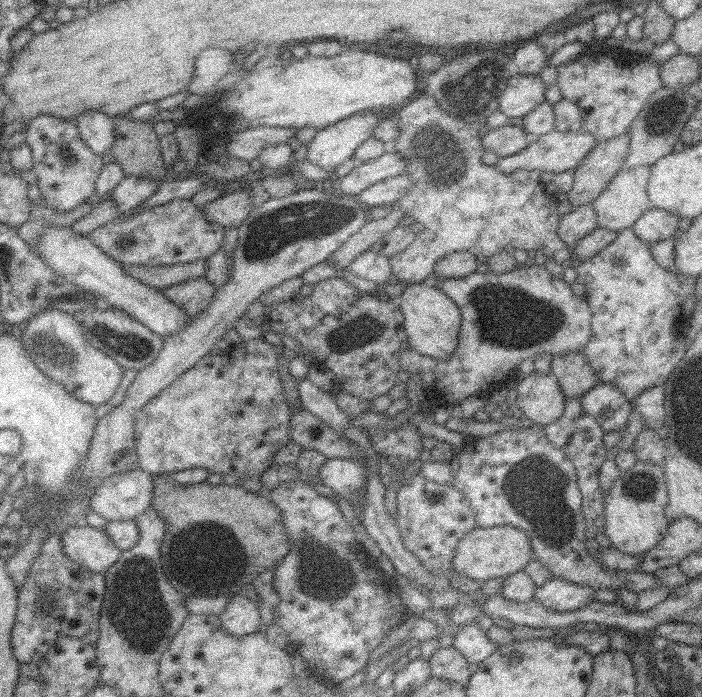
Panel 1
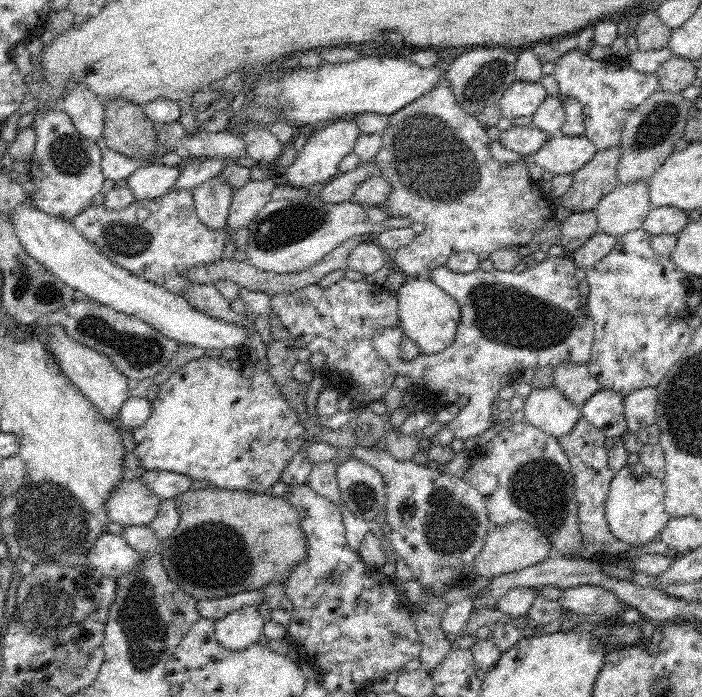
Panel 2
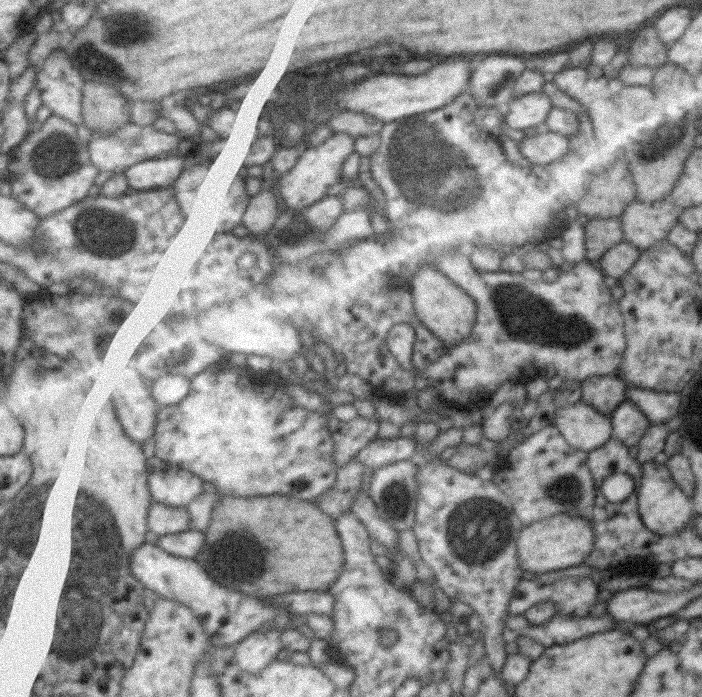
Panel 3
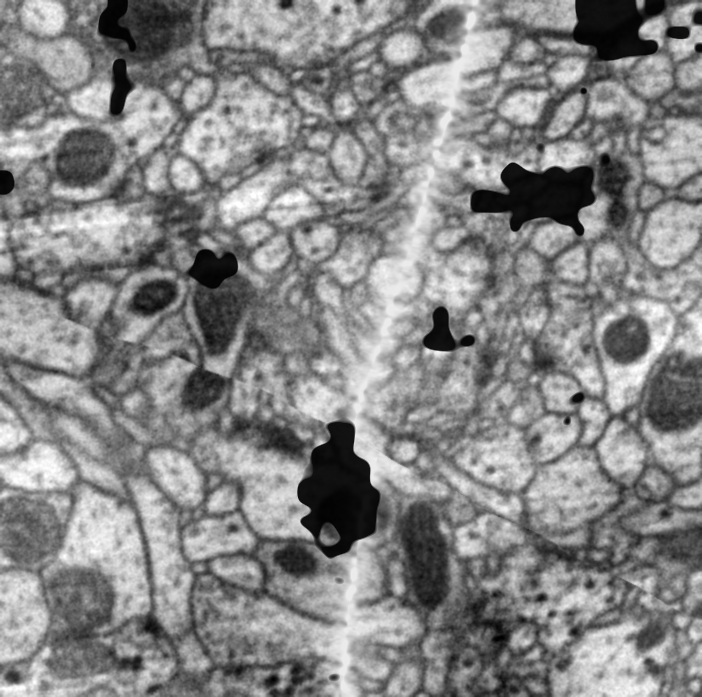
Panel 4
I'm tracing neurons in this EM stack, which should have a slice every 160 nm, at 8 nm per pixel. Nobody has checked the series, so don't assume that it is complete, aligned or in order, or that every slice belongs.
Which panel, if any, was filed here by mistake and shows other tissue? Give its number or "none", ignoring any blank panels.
none

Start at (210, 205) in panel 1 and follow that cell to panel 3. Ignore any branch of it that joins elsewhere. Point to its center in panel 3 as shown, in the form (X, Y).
(261, 211)

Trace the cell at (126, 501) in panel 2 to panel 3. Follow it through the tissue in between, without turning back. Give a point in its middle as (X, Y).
(160, 519)

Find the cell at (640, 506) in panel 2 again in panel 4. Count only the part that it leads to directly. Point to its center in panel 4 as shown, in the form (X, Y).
(622, 454)

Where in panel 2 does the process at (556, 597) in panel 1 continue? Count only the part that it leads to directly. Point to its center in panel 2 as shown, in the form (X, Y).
(590, 600)

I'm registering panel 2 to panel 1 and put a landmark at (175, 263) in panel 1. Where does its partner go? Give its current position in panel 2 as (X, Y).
(175, 263)

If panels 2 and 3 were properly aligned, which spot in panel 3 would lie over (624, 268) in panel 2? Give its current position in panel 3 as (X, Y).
(651, 272)

